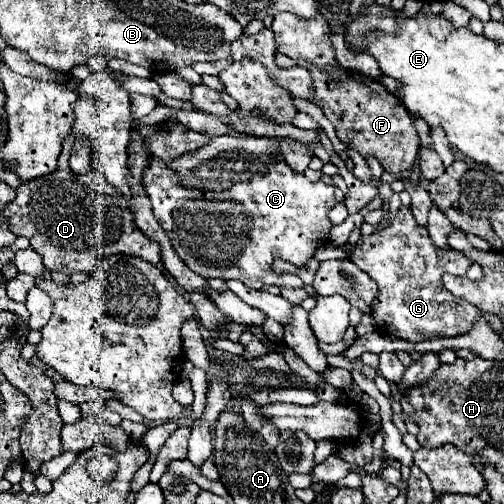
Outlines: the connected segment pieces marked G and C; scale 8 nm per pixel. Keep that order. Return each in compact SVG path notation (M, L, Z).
M401 206L393 224L381 232L375 232L357 242L353 262L365 270L379 286L379 294L373 300L373 312L377 332L381 336L401 338L409 342L423 342L433 338L453 338L465 334L479 310L453 296L441 282L441 274L465 274L471 260L453 248L437 248L425 226L419 226L407 206Z
M163 122L169 130L167 136L151 136L151 152L155 152L155 164L143 174L143 184L153 204L153 214L175 252L187 268L203 278L239 280L249 288L261 290L263 286L301 288L303 282L295 274L277 274L273 270L275 256L303 268L309 258L323 244L329 242L331 220L329 212L337 204L333 186L323 182L309 182L303 174L293 172L285 160L279 160L267 176L233 184L227 190L199 192L175 184L175 174L167 170L167 164L183 152L197 150L209 138L185 128L183 124Z

